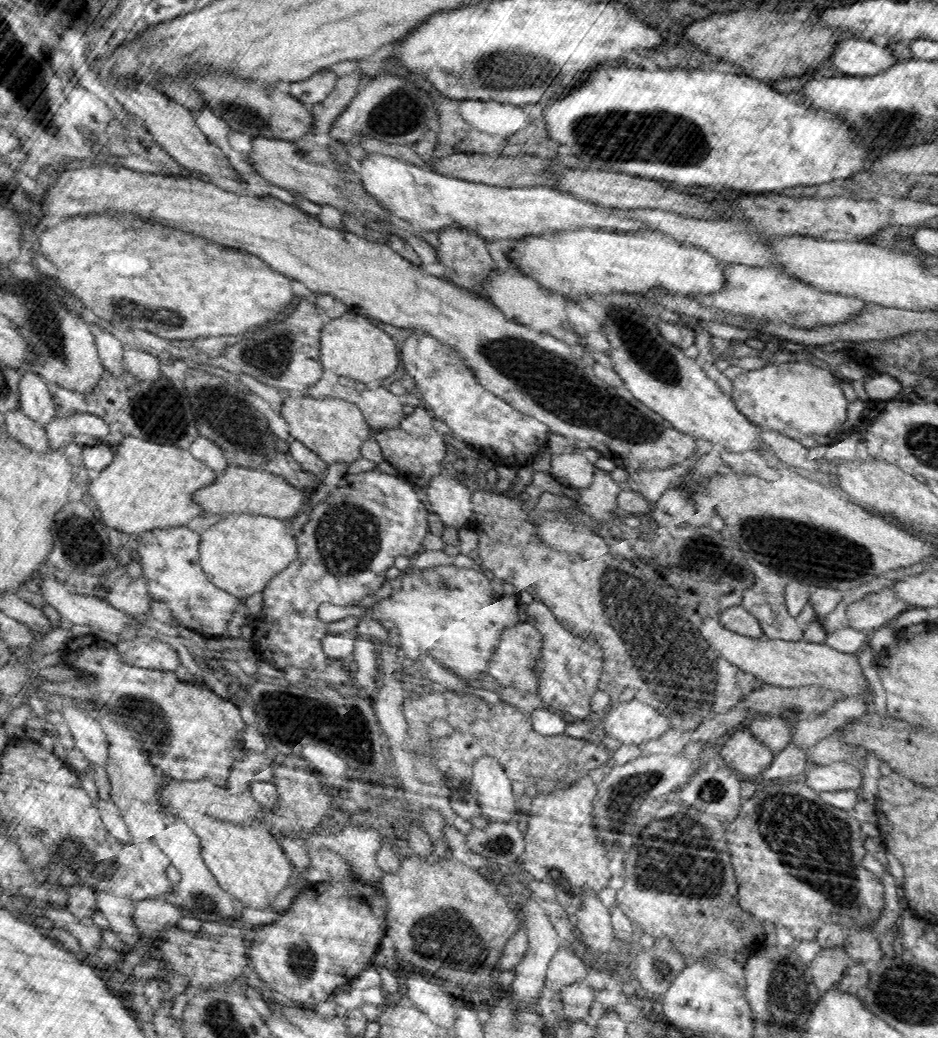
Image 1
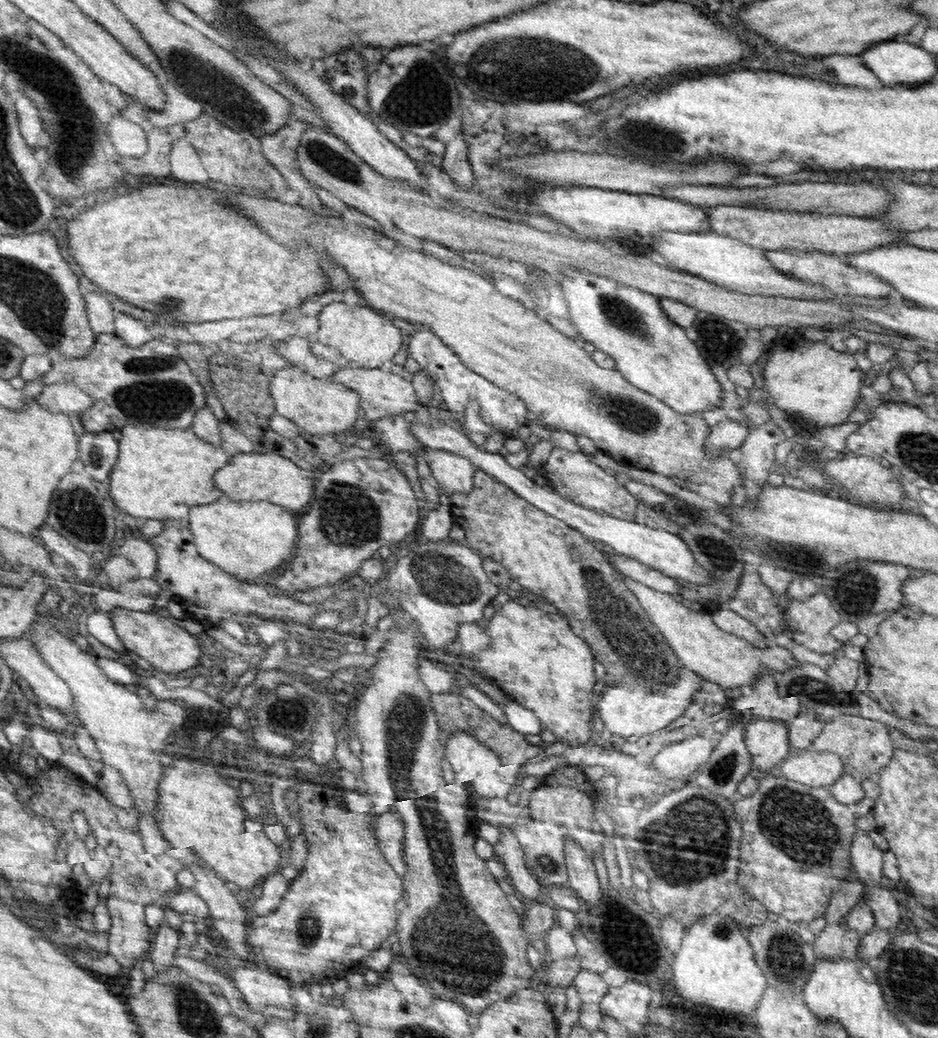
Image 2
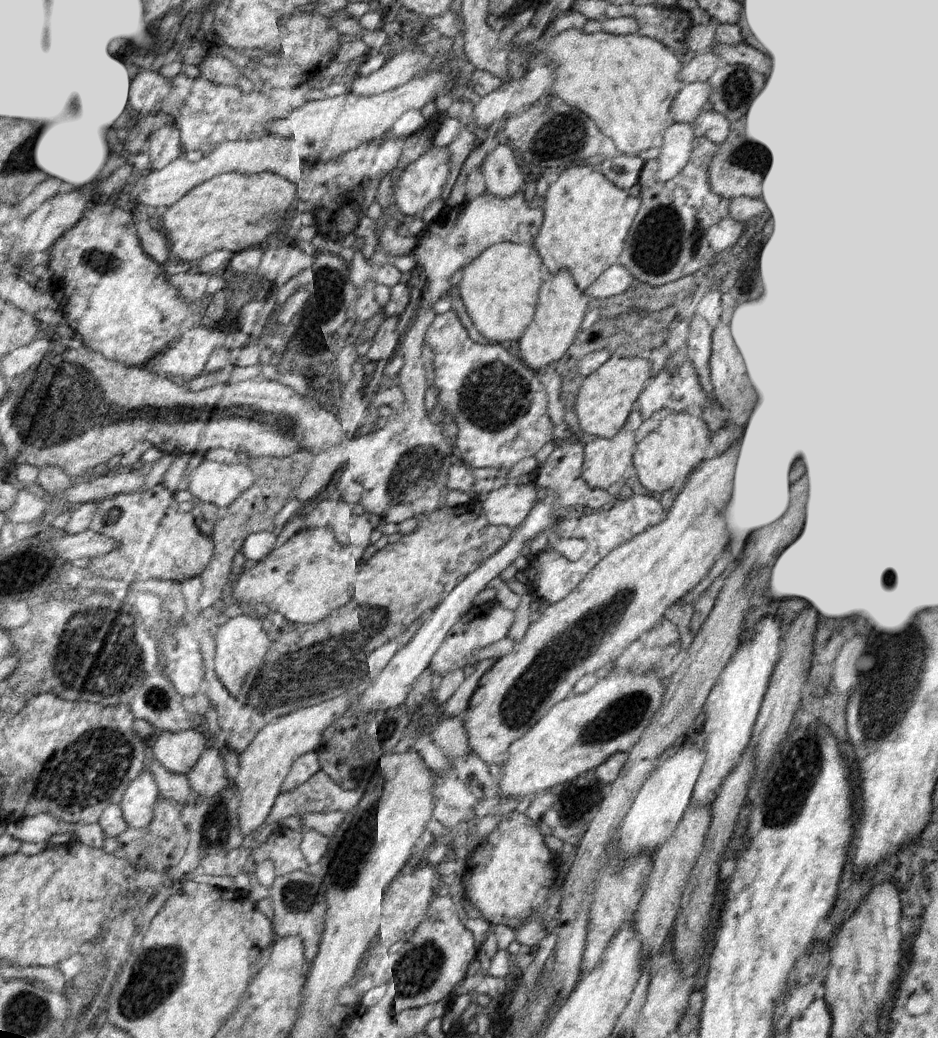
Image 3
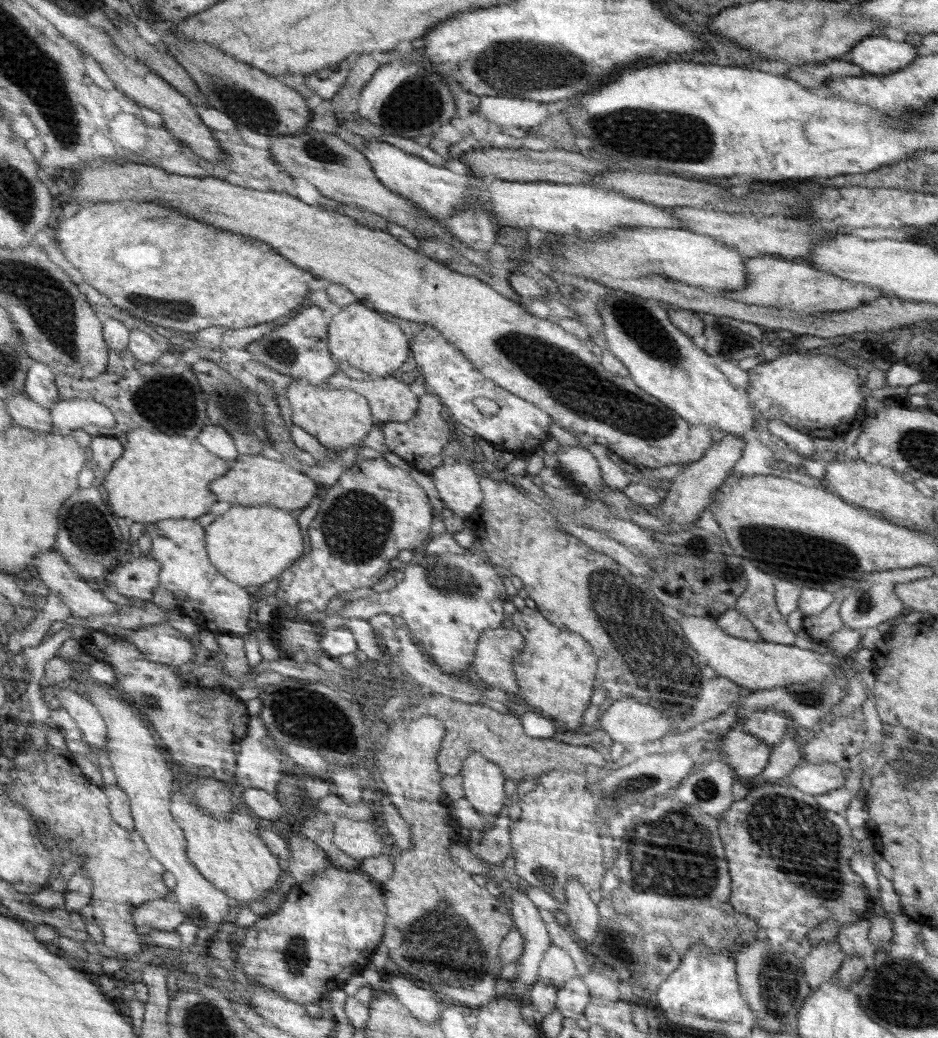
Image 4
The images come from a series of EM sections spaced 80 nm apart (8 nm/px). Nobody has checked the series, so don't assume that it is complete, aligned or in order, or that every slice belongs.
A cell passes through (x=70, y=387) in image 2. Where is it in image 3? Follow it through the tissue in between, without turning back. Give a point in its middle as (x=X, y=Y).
(x=677, y=138)

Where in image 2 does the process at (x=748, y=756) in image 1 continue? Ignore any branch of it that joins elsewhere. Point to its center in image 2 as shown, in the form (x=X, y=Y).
(x=768, y=741)

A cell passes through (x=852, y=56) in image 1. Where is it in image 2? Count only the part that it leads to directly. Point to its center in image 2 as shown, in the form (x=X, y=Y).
(x=895, y=61)

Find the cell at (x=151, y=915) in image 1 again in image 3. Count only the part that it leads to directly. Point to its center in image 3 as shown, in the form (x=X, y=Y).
(x=165, y=147)

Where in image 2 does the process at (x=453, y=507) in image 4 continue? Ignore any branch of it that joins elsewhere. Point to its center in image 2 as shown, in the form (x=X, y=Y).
(x=455, y=474)

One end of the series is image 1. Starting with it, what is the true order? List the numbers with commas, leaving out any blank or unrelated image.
1, 4, 3, 2

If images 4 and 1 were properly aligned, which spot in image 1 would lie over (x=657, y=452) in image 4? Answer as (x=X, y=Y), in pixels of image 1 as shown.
(x=649, y=457)

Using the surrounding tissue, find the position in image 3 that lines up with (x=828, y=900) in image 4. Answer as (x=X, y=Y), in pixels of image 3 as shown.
(x=13, y=787)

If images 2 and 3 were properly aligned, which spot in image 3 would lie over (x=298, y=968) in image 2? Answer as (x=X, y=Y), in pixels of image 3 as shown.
(x=78, y=248)

